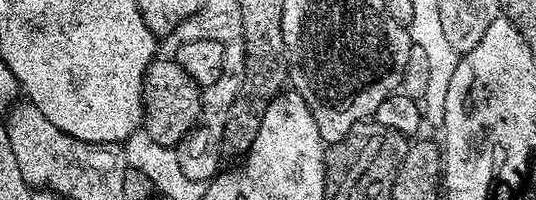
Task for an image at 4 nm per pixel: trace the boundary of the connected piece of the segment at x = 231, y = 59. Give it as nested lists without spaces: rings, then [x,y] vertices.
[[[243,39],[231,40],[223,49],[225,59],[222,62],[222,75],[210,87],[203,89],[200,97],[200,123],[175,147],[183,174],[194,180],[209,181],[221,171],[222,126],[226,126],[226,114],[230,106],[234,106],[234,98],[238,98],[238,90],[242,90],[242,82],[246,78],[246,50]]]

